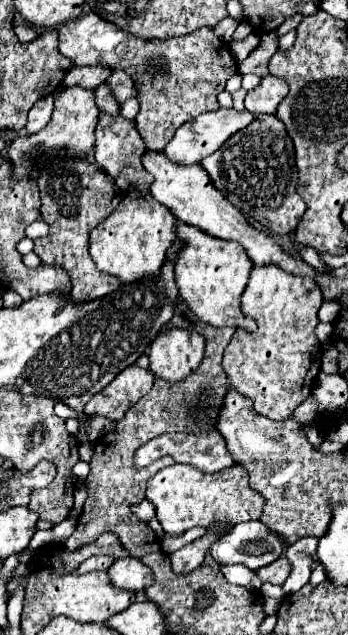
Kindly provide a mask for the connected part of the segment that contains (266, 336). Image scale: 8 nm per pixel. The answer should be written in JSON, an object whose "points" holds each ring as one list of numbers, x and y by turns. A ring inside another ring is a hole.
{"points":[[276,265,252,269,250,281,242,293,242,313,246,317,252,317,258,323,258,329,254,333,244,329,236,331,230,345,224,351,222,365,230,379,230,387,248,397,254,403,256,413,274,421,284,421,290,419,296,407,310,397,316,373,320,371,320,341,314,335,320,307,322,307,322,293,312,279,290,275]]}

